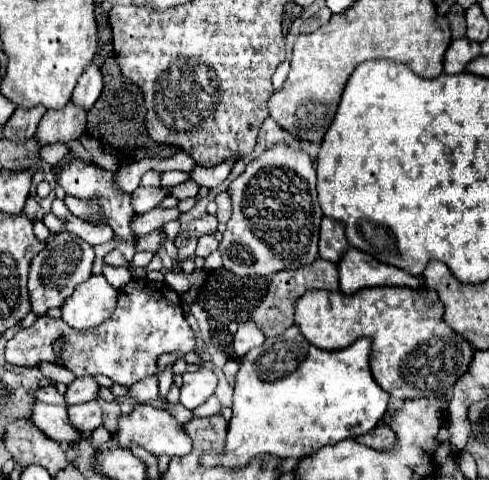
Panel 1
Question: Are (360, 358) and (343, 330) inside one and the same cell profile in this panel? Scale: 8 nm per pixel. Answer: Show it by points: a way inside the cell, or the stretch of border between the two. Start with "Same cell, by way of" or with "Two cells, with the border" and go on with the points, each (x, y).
Two cells, with the border (322, 349), (328, 351), (343, 349), (348, 347), (348, 345), (352, 345), (358, 339), (370, 338), (372, 340), (370, 367), (376, 381)

